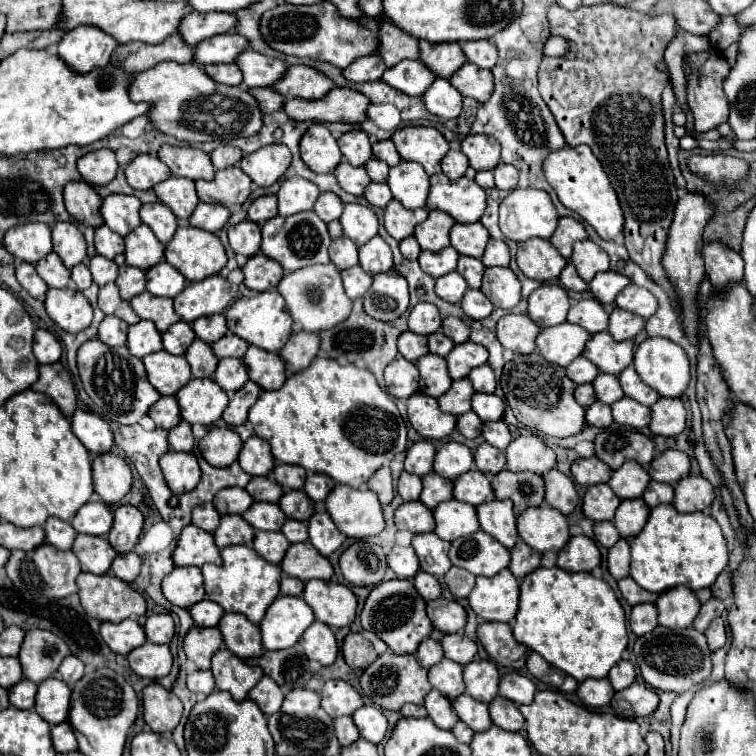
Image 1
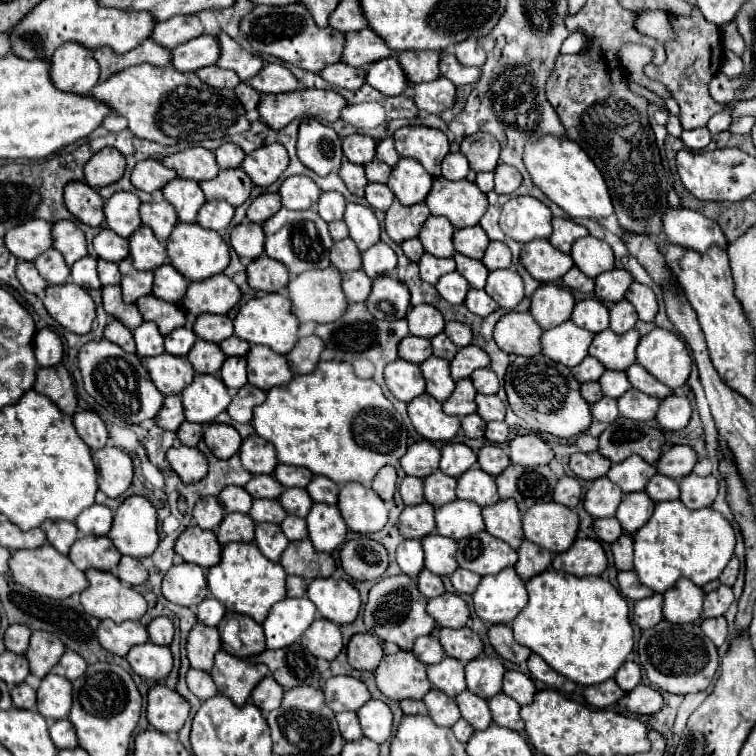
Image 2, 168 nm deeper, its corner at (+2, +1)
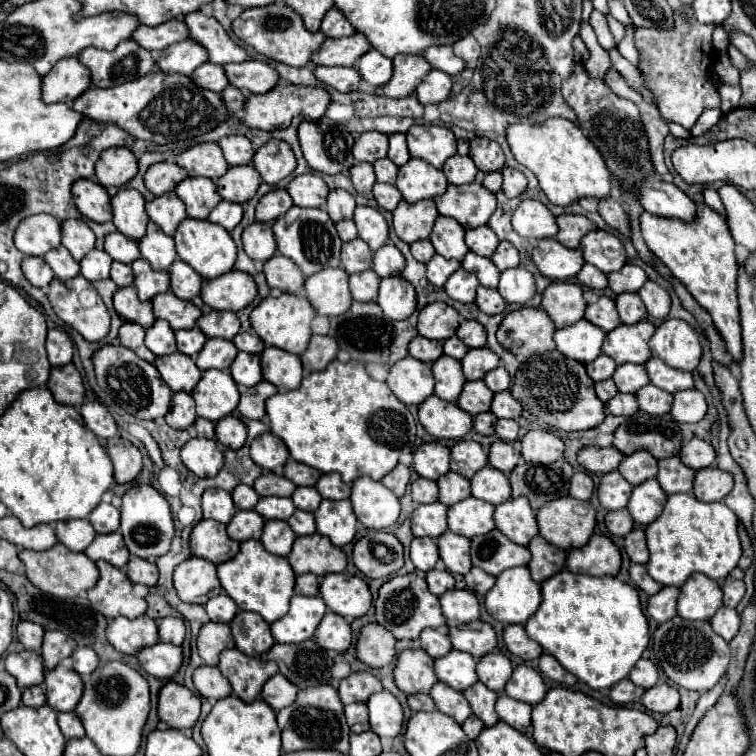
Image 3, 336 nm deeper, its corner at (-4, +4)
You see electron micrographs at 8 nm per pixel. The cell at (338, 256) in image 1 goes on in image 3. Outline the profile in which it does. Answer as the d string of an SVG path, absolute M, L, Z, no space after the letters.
M356 238L352 242L346 242L342 246L342 268L348 274L358 274L358 272L370 270L372 268L372 250L370 250L370 246L360 238Z

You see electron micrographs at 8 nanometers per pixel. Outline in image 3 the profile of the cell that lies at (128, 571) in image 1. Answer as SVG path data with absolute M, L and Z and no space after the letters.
M130 558L130 562L126 564L126 574L134 584L146 584L146 586L156 586L158 582L158 568L156 564L148 562L148 560L140 560L140 558Z

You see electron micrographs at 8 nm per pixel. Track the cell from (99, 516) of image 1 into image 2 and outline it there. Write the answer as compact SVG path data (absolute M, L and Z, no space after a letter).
M90 505L76 517L76 527L82 535L106 535L112 527L112 511L106 505Z

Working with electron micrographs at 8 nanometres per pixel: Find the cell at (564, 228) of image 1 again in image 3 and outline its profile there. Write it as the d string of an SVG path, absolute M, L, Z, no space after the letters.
M562 214L556 222L560 228L556 240L562 242L566 248L578 248L582 236L596 230L596 224L580 214Z

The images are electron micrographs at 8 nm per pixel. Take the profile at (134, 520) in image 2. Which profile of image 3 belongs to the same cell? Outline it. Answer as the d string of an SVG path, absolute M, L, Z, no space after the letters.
M134 484L124 496L122 496L122 524L120 532L124 536L126 548L136 558L158 558L164 556L170 550L170 542L174 538L174 520L170 506L166 498L152 488L150 484Z

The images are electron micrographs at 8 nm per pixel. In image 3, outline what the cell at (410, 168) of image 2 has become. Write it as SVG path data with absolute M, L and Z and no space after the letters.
M412 158L400 168L396 188L402 192L406 202L418 202L440 196L448 188L448 180L442 170L424 160Z

